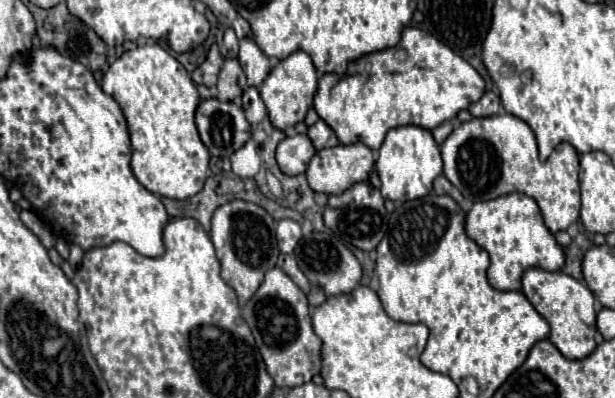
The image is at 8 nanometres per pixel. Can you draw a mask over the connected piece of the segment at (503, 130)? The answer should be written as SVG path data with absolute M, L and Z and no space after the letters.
M500 112L500 114L488 116L488 118L472 118L468 122L460 122L460 124L456 124L456 128L446 138L446 142L442 144L440 150L442 150L446 178L462 192L462 196L466 200L472 200L472 202L492 200L492 198L498 198L498 196L504 196L510 192L526 194L538 202L544 222L550 228L550 232L554 232L554 234L560 230L566 230L580 216L580 184L578 184L580 154L576 152L576 148L572 144L558 144L554 148L554 152L550 154L550 158L540 162L532 128L524 120L516 118L514 114Z

